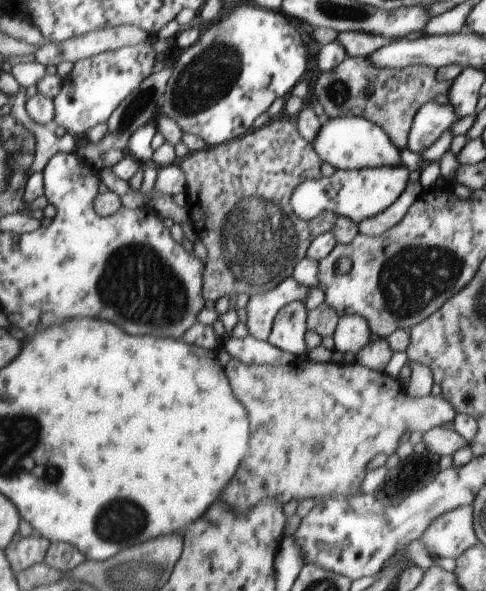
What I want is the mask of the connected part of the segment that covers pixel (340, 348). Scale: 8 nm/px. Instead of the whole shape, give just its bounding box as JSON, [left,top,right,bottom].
[332,315,373,355]

